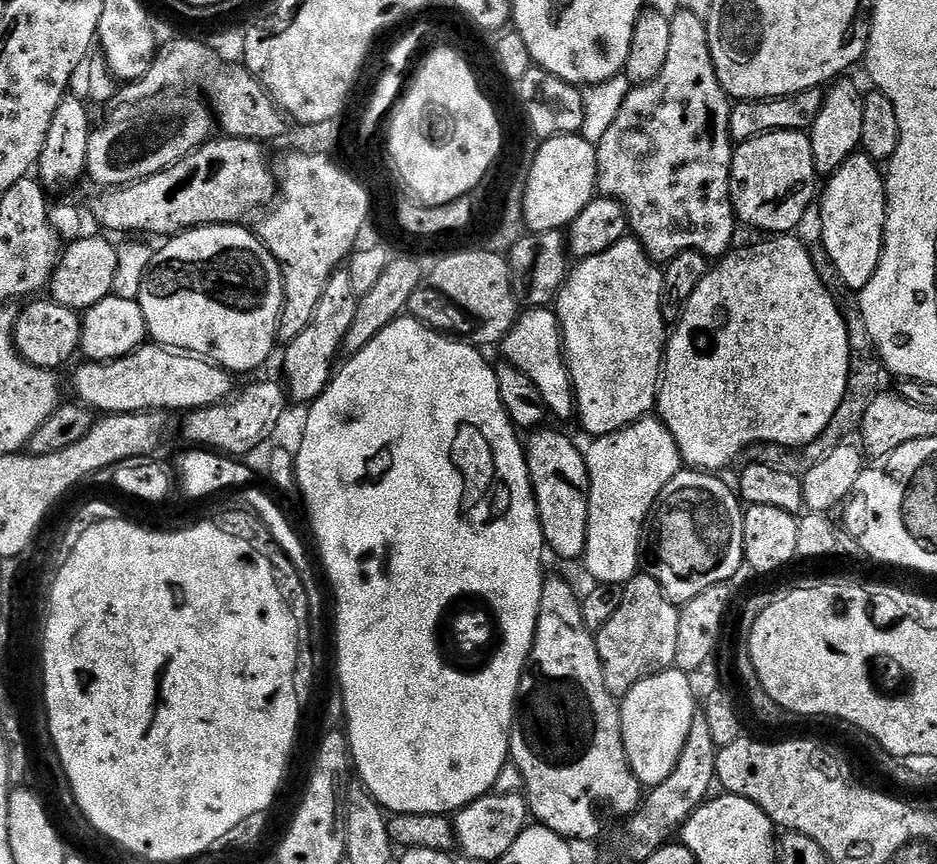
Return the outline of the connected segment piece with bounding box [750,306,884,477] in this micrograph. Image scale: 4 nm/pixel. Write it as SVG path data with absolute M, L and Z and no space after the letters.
M846 306L841 309L841 312L847 324L847 341L850 345L850 374L847 378L847 392L841 406L835 411L834 417L831 418L822 434L808 444L800 445L797 448L783 447L780 444L753 445L750 450L750 458L753 463L768 466L770 469L778 470L779 473L785 473L788 476L801 477L821 461L826 454L832 452L837 445L845 443L851 437L850 434L855 435L859 431L866 407L869 406L870 401L877 395L878 389L881 387L881 385L879 386L879 375L883 374L884 367L872 345L872 339L869 336L869 330L866 329L866 322L862 318L860 308L858 306L847 308Z

